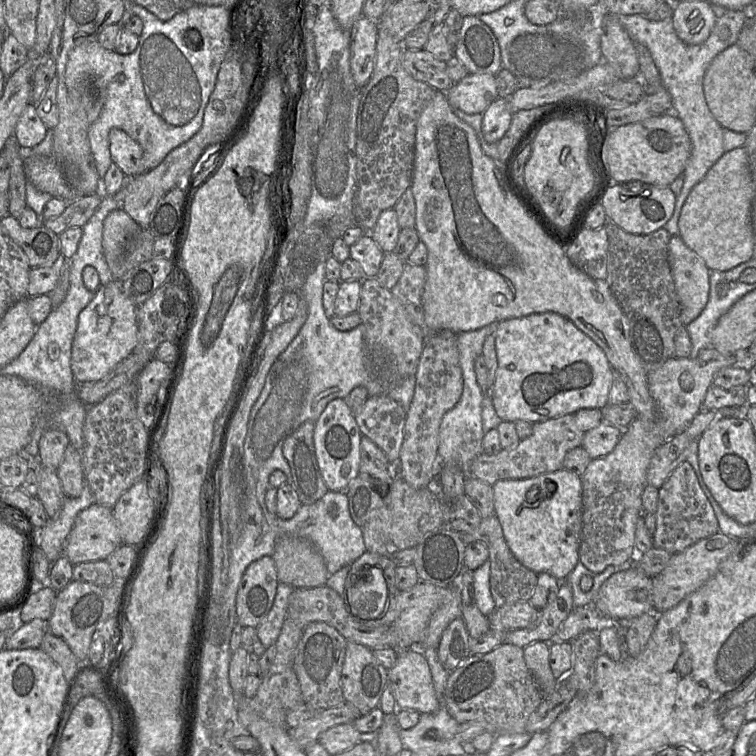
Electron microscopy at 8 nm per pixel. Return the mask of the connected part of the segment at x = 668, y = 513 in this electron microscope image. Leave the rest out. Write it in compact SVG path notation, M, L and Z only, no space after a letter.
M685 460L679 464L659 488L656 527L653 547L675 554L685 550L700 539L719 531L713 508L702 491L694 469Z

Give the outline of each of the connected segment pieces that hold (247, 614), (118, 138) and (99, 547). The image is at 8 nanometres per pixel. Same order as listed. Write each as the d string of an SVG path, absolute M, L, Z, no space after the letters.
M263 556L250 563L236 596L236 623L256 628L270 611L277 586L277 570L272 556Z
M113 129L109 134L110 155L114 164L126 175L133 178L144 173L143 150L123 130Z
M94 503L76 516L62 556L73 565L105 560L121 544L112 508Z

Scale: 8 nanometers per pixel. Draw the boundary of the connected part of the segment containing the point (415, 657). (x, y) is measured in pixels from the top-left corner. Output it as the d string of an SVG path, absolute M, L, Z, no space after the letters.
M419 648L399 651L395 665L388 670L388 681L397 709L433 713L440 707L427 660Z

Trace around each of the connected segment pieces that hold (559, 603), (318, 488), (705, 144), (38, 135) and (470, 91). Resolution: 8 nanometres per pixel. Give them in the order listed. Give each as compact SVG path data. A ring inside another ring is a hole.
M565 580L559 581L556 590L549 595L546 606L538 609L536 621L527 628L506 632L504 643L525 648L536 641L551 640L574 607L571 587Z
M314 421L304 422L285 439L282 447L283 455L290 467L293 487L301 504L304 505L315 503L329 491L315 456L314 428Z
M716 4L710 5L717 17L716 23L708 38L699 45L689 45L678 38L672 17L662 21L652 21L640 14L617 15L631 40L644 45L649 50L659 71L661 83L671 96L672 112L684 124L691 141L690 157L683 172L684 184L676 196L673 214L663 226L671 236L679 235L678 219L690 191L725 152L723 127L715 119L706 103L703 78L712 60L720 52L736 44L739 33L746 22L746 16L740 10L727 10Z
M30 103L21 114L13 137L24 151L29 151L44 140L47 132L48 128L38 116L35 105Z
M468 74L445 92L453 109L467 114L483 112L498 98L496 76L491 74Z

